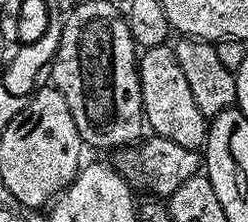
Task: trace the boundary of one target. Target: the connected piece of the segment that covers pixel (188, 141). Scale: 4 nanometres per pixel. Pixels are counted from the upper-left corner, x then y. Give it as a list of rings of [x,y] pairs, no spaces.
[[[165,43],[143,50],[138,57],[138,68],[147,128],[157,137],[178,143],[178,147],[199,150],[208,138],[208,126],[202,111],[198,111],[198,103],[194,103],[194,95],[186,84],[186,75],[182,75],[182,67],[178,67],[175,48]]]

